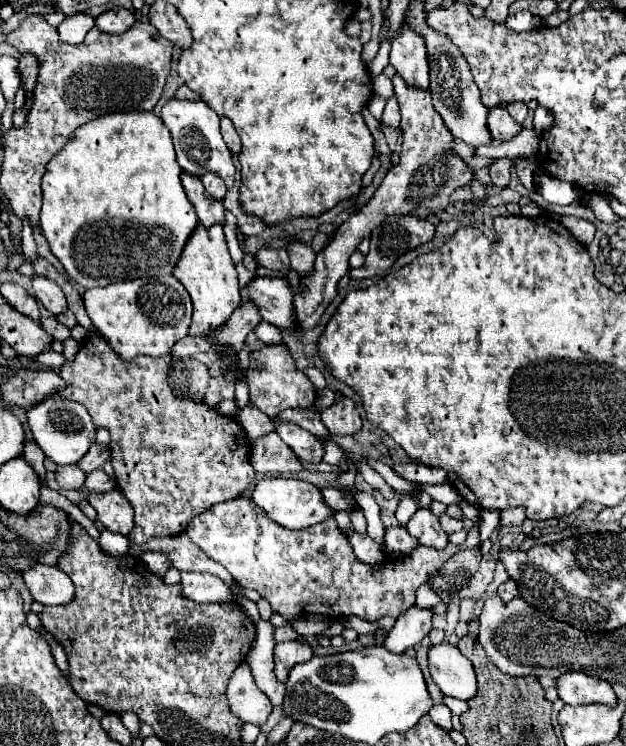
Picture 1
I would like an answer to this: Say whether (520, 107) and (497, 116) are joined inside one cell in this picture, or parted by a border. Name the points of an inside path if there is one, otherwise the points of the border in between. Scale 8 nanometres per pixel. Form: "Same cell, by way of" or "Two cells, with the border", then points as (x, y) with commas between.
Two cells, with the border (506, 108), (506, 110), (510, 113), (510, 116), (512, 116), (512, 118), (516, 122), (518, 122), (518, 124), (522, 125)

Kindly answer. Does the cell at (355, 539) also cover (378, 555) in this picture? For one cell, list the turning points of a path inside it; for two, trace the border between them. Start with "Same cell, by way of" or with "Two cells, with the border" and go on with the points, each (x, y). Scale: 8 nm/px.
Same cell, by way of (361, 550)

